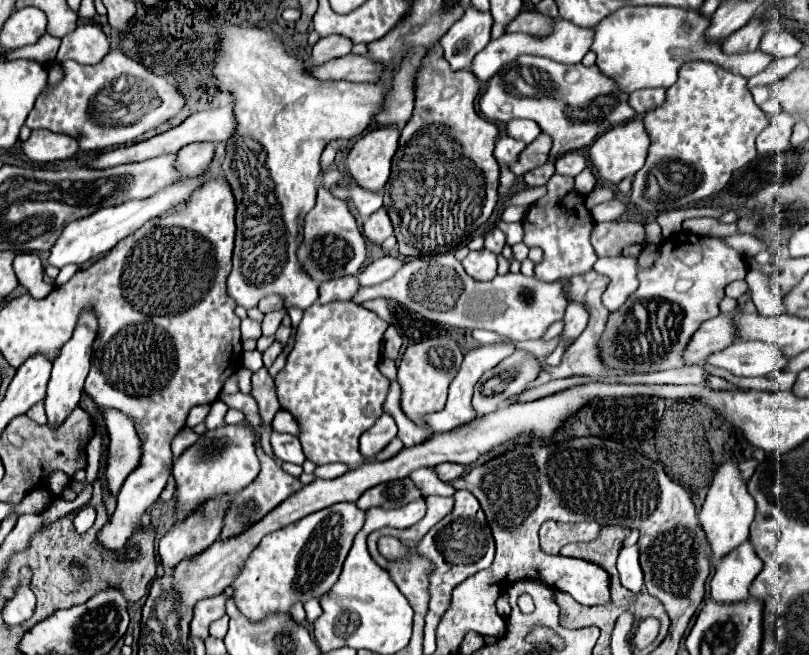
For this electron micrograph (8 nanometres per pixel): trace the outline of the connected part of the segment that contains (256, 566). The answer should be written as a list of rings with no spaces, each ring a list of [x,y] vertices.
[[[339,502],[265,536],[231,584],[239,612],[253,622],[263,622],[269,616],[289,614],[295,602],[305,604],[311,598],[325,596],[339,580],[347,552],[363,522],[365,512],[357,504]]]

